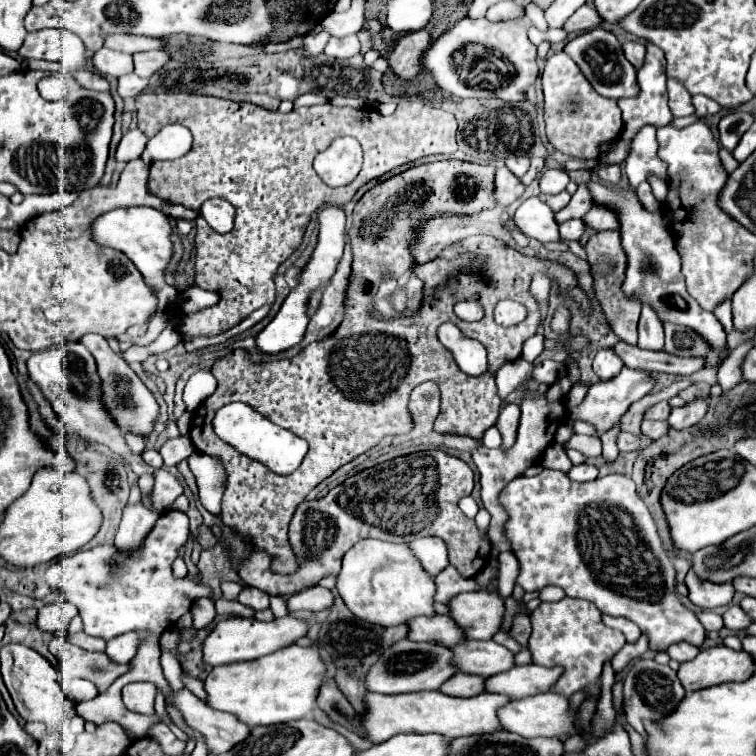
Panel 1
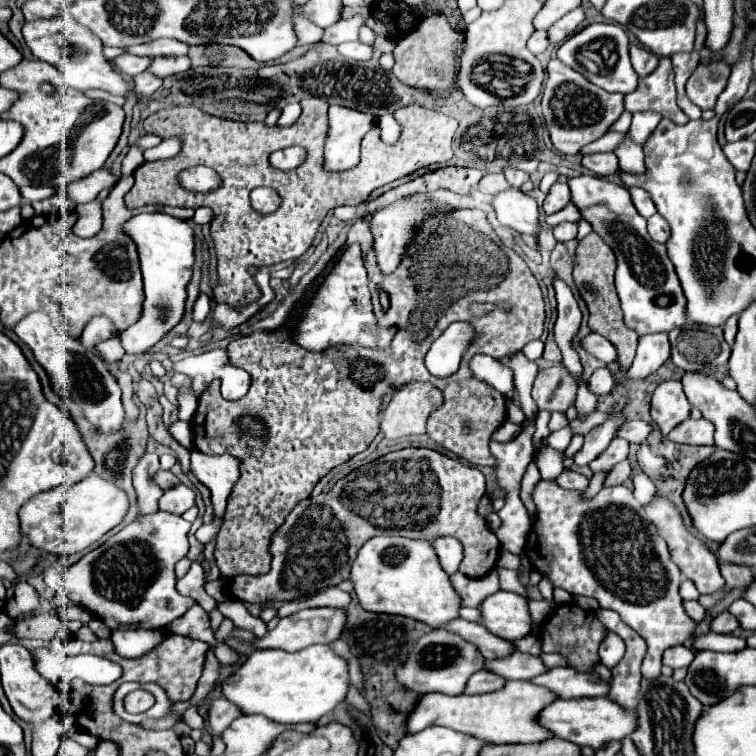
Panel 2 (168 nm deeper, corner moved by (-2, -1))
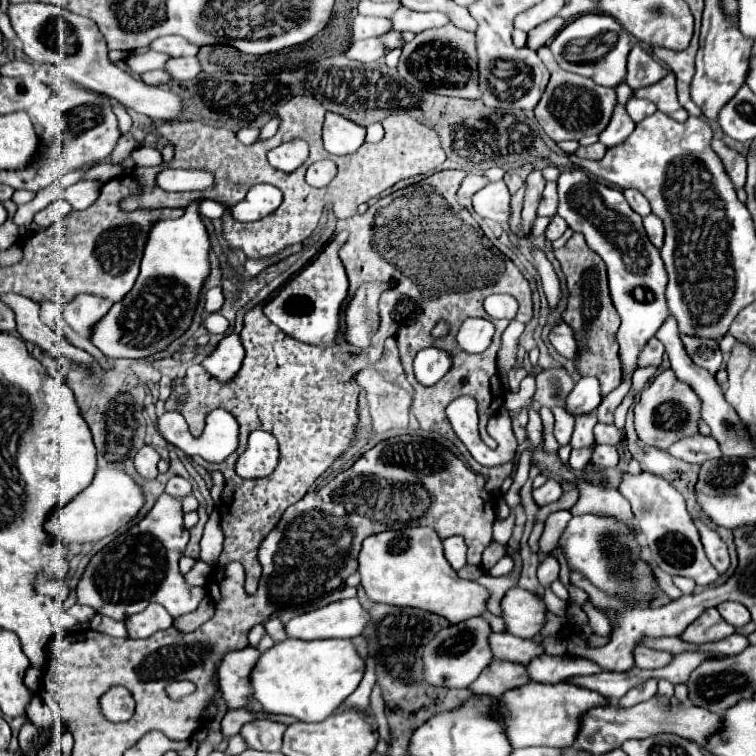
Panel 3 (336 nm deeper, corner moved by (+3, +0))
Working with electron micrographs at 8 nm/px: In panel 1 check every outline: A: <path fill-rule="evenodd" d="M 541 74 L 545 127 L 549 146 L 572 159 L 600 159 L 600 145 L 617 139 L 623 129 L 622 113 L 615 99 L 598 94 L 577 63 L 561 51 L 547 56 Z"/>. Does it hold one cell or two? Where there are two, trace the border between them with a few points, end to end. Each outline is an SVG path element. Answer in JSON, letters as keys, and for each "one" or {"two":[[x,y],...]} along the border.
{"A":"one"}

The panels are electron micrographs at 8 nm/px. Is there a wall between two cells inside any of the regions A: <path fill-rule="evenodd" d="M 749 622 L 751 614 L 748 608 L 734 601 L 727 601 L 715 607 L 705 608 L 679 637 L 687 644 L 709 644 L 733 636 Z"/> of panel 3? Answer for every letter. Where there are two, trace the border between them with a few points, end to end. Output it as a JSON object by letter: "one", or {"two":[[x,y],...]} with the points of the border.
{"A":{"two":[[715,606],[715,609],[737,629]]}}

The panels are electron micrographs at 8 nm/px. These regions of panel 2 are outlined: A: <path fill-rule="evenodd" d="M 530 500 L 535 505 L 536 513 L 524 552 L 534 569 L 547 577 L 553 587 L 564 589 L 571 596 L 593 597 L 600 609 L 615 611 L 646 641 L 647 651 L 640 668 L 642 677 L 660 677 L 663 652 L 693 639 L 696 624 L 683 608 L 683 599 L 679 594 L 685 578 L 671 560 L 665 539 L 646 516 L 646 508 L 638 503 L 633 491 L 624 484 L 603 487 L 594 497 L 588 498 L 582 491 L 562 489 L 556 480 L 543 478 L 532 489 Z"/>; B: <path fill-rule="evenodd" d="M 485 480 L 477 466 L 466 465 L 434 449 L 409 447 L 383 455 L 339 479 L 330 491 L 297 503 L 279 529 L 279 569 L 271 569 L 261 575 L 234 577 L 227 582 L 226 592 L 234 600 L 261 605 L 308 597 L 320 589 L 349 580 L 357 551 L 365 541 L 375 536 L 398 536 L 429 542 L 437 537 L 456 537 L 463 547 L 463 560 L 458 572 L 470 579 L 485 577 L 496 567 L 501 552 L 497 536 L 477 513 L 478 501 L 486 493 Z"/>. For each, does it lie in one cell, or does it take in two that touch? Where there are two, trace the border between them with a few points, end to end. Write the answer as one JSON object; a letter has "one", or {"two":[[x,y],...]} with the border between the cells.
{"A":"one","B":"one"}

